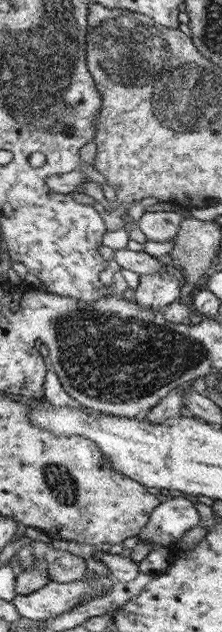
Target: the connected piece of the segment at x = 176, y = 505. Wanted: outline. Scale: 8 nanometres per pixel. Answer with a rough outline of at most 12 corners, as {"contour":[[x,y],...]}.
{"contour":[[164,499],[138,531],[140,541],[174,547],[200,525],[194,503]]}

